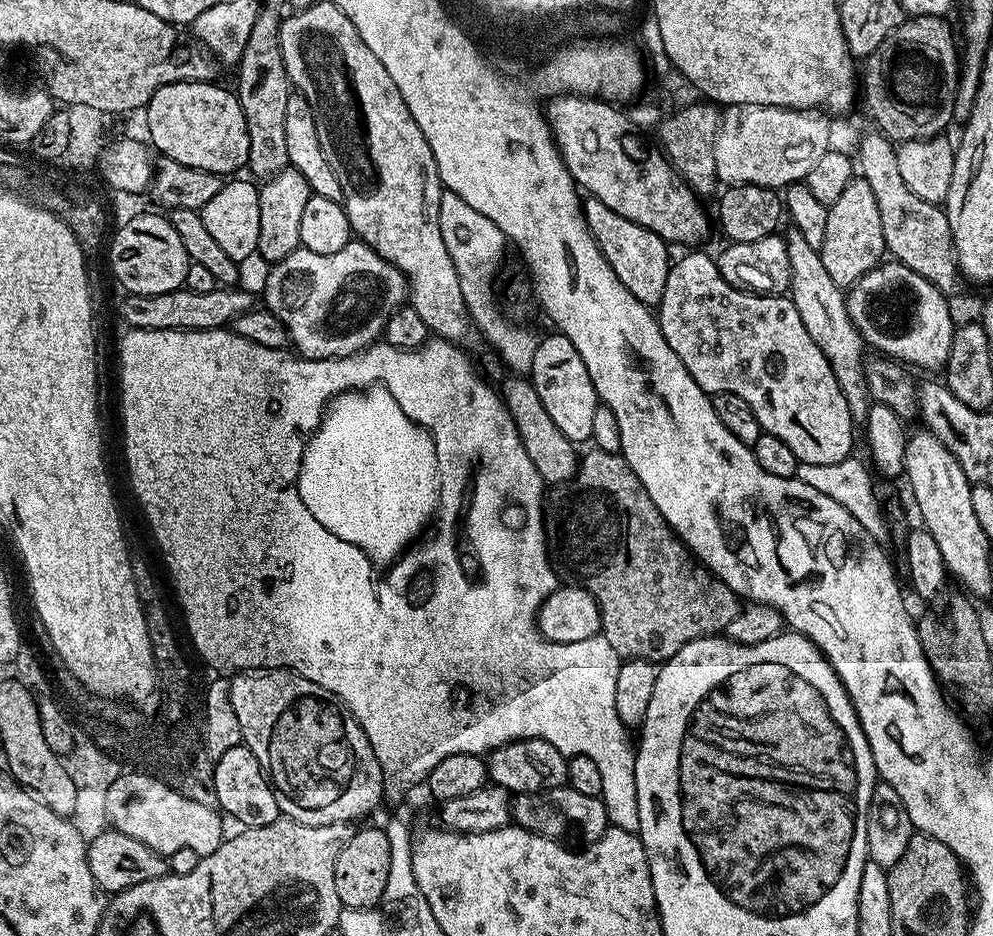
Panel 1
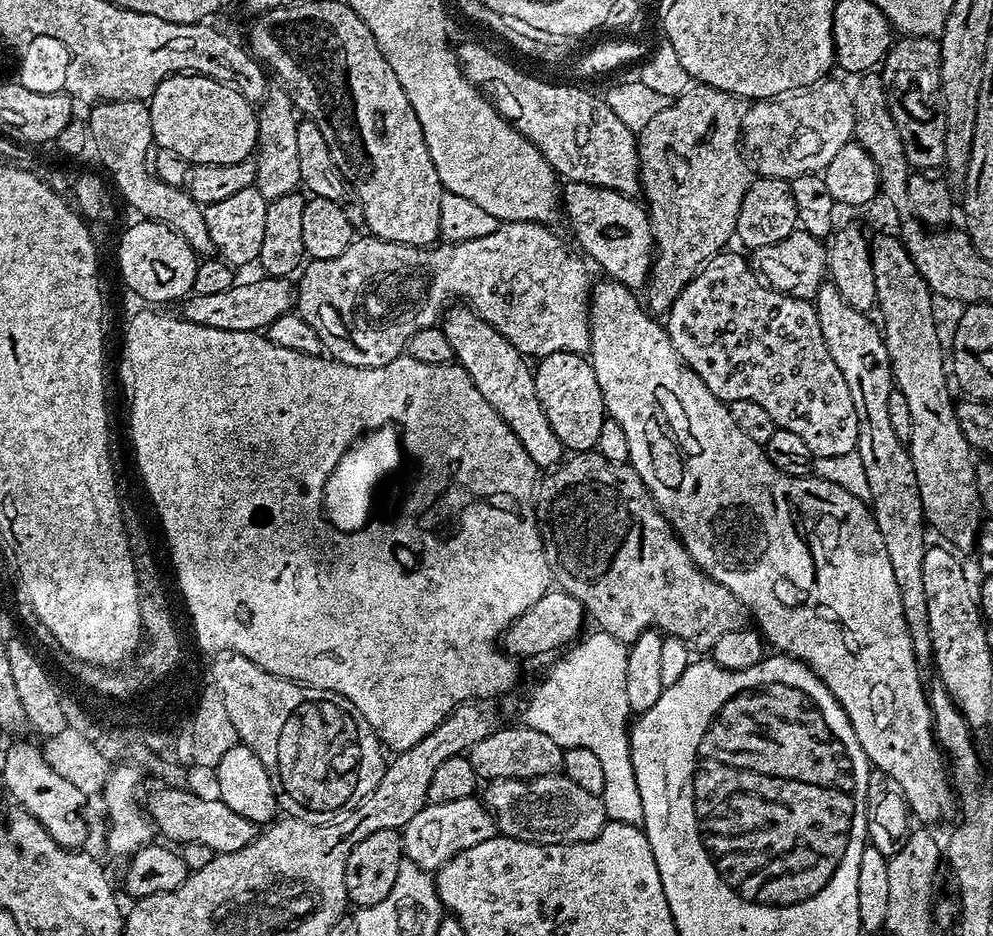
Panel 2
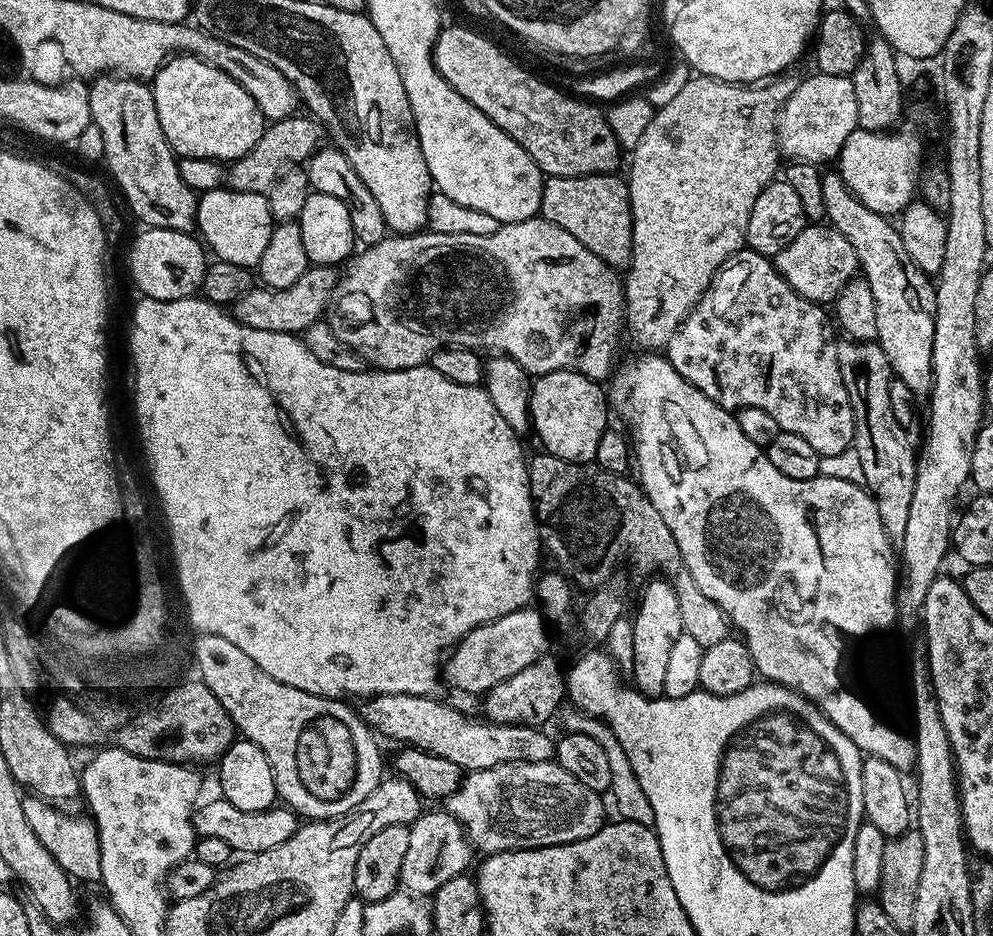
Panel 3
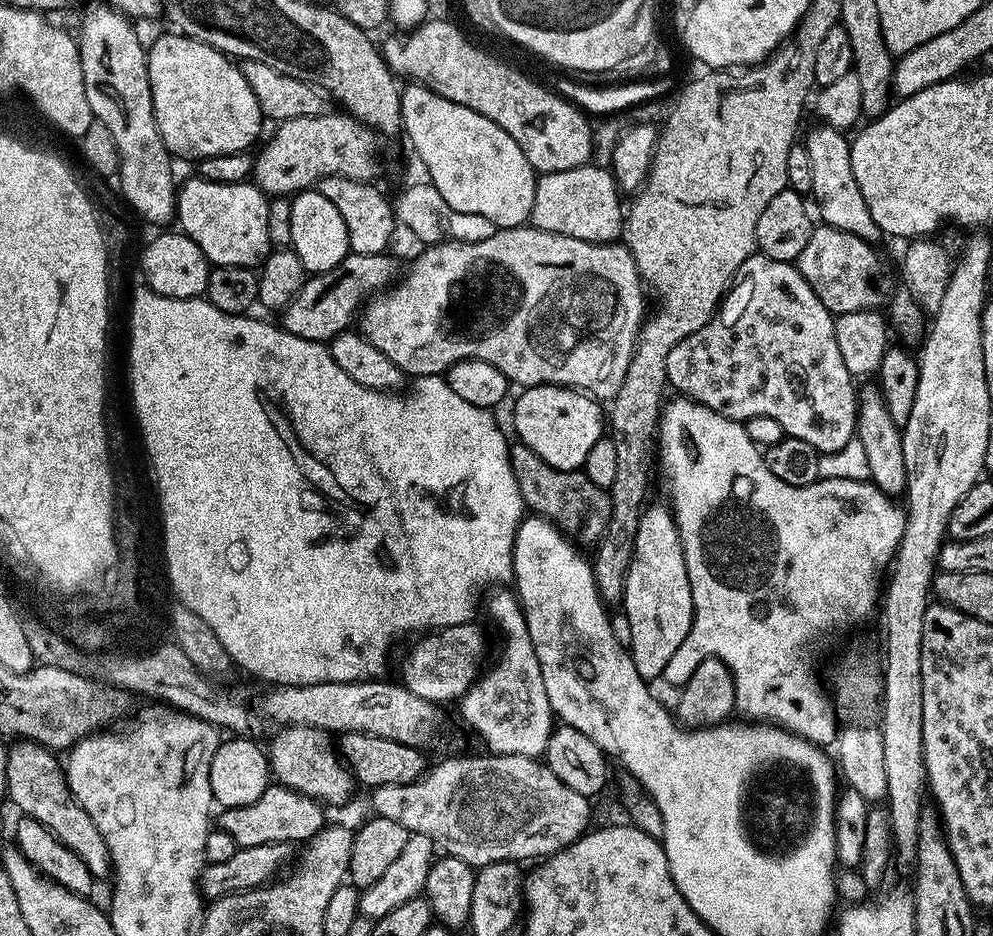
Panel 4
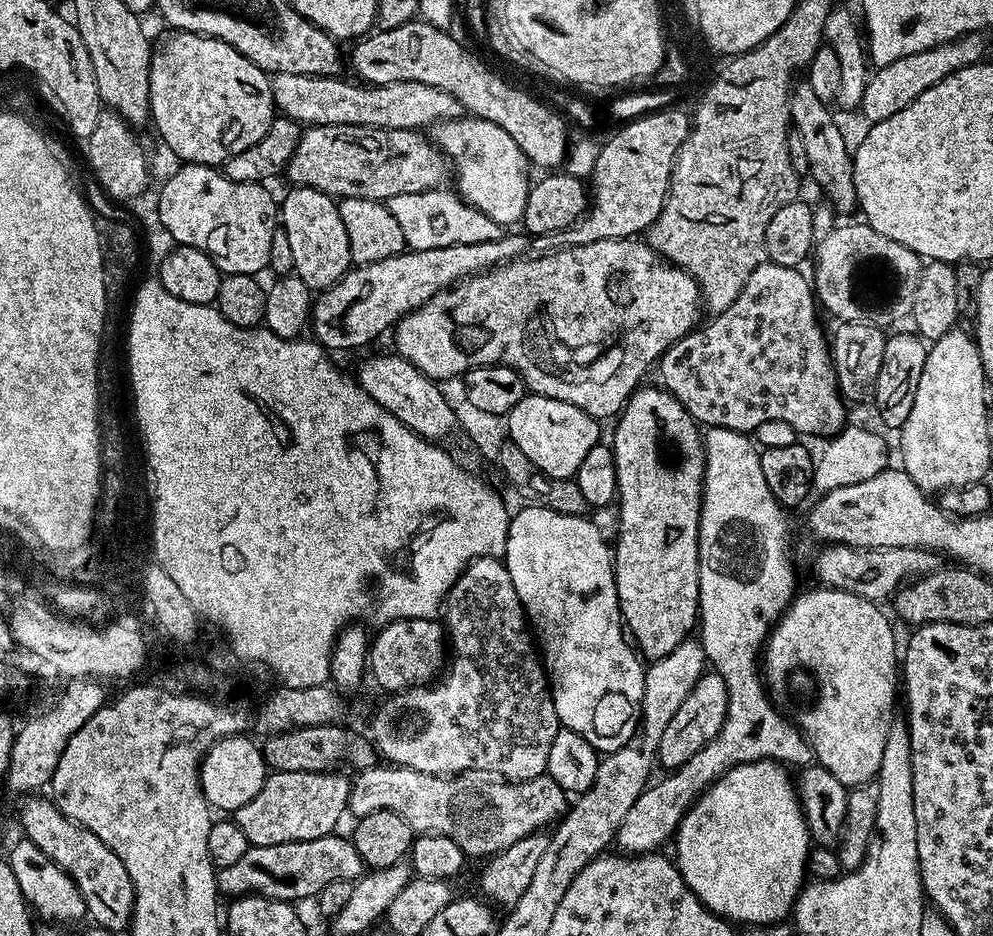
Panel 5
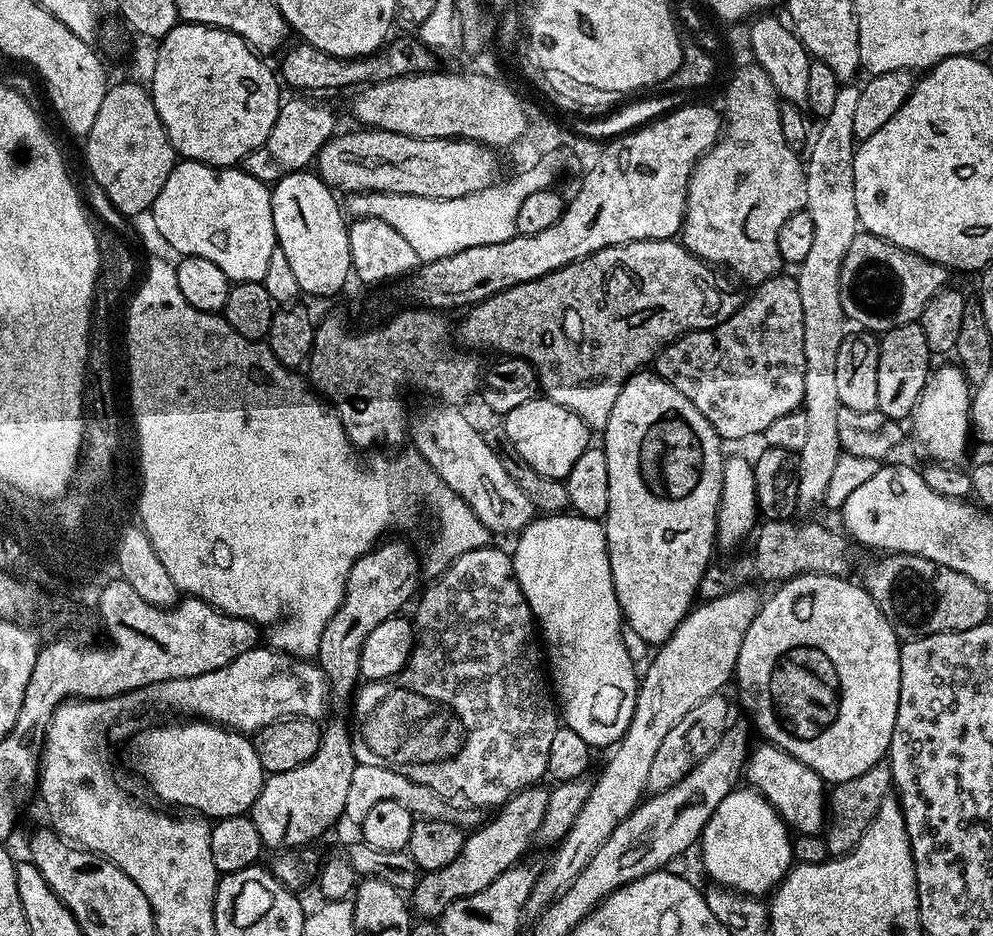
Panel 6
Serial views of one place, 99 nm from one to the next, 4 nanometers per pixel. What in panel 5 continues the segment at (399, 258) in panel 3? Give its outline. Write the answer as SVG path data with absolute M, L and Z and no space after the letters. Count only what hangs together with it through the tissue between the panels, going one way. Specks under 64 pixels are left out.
M629 238L626 240L599 240L589 244L574 244L555 249L543 254L532 254L519 260L508 260L504 264L497 264L486 272L479 272L477 276L468 276L453 284L451 288L442 290L430 298L422 306L418 306L410 314L406 314L396 323L396 347L394 352L403 359L410 361L422 374L431 380L439 381L455 376L463 377L471 368L486 368L489 364L501 364L513 368L524 380L525 389L529 393L558 398L562 402L570 402L578 406L578 410L586 410L586 414L596 417L597 421L604 422L607 416L619 417L632 393L641 387L648 367L655 365L663 356L665 350L676 340L681 340L697 327L702 301L700 287L696 285L696 278L688 272L683 272L676 264L665 260L643 239Z

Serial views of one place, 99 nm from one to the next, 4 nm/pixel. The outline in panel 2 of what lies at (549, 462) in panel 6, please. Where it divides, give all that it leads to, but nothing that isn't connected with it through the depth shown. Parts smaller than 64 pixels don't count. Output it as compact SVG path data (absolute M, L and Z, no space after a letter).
M555 352L549 356L539 357L535 365L536 389L538 390L538 402L542 402L542 410L558 438L564 443L569 453L593 451L598 442L598 434L602 434L602 422L606 419L606 409L602 390L598 386L598 378L592 369L591 359L579 352Z

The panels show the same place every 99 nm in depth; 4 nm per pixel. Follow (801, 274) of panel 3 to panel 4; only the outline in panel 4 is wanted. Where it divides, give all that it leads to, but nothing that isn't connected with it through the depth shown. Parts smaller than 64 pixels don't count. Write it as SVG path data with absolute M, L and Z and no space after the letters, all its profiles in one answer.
M827 226L813 227L810 242L802 249L798 267L802 278L810 282L814 294L829 312L870 312L880 310L889 303L894 291L892 276L876 253L875 243L858 238L849 232Z

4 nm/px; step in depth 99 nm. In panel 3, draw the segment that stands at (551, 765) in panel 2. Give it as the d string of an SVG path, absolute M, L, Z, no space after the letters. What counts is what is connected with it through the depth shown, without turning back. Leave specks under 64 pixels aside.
M386 694L382 702L370 708L370 718L362 718L373 733L381 737L389 736L392 740L401 740L404 746L420 748L423 752L438 754L438 758L450 758L454 766L464 769L465 773L474 770L486 770L490 766L498 766L506 762L542 762L552 760L554 756L554 740L539 727L528 727L526 724L464 724L464 716L456 708L448 704L439 704L432 696L407 696L406 694Z

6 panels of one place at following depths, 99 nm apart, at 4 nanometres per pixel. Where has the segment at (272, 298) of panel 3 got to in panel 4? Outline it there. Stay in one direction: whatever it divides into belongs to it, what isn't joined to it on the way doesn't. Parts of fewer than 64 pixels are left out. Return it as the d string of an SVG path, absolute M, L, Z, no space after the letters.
M349 251L347 258L325 272L309 275L300 293L283 309L282 327L292 336L331 342L341 332L349 331L358 313L373 296L385 291L397 279L396 260L392 254L358 254Z

